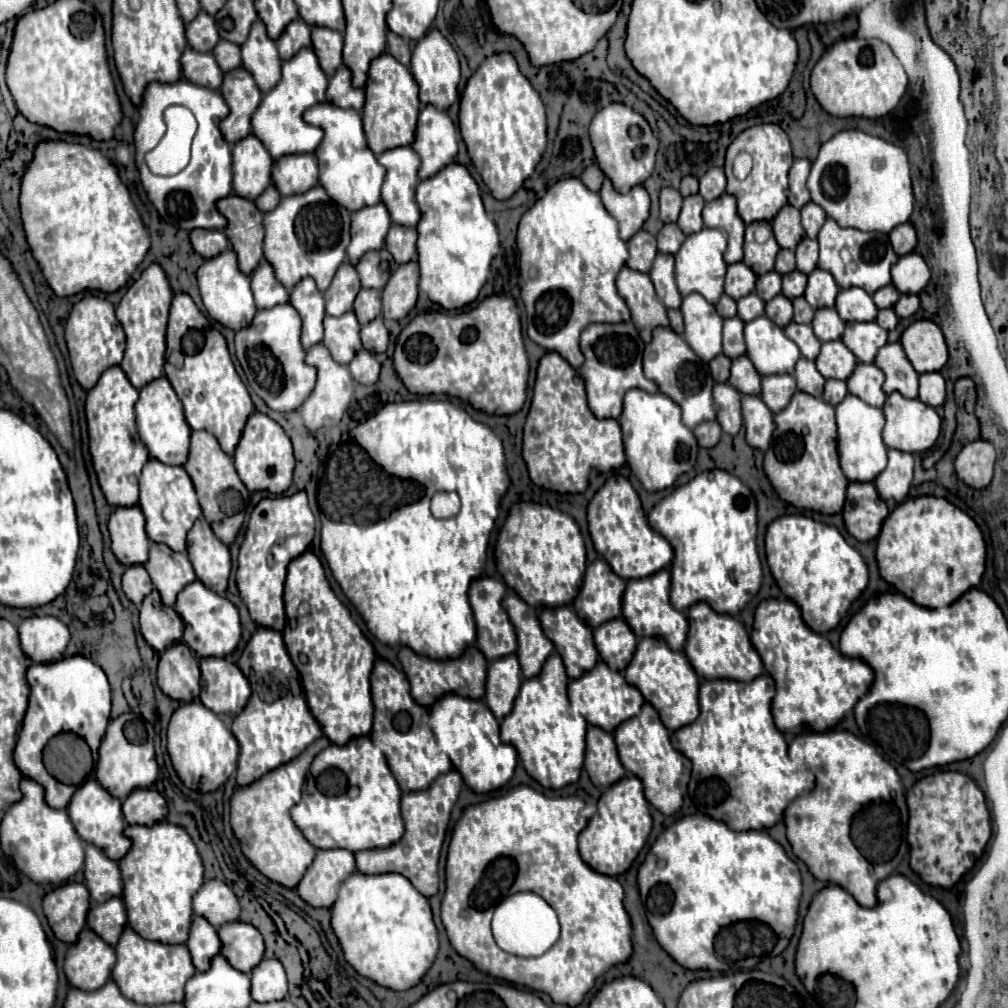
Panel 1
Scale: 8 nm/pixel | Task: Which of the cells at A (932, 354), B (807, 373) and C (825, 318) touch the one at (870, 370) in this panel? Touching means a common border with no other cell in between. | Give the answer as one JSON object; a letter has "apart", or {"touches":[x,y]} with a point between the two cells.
{"A":"apart","B":"apart","C":"apart"}

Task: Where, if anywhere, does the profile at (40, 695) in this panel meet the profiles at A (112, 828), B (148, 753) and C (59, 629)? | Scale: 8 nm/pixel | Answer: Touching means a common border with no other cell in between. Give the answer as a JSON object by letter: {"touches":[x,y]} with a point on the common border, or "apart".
{"A":{"touches":[71,798]},"B":{"touches":[102,737]},"C":{"touches":[48,664]}}

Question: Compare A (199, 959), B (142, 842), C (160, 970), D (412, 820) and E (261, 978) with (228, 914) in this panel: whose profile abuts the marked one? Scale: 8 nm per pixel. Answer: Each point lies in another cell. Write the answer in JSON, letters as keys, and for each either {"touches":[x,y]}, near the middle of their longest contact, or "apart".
{"A":{"touches":[207,920]},"B":{"touches":[193,896]},"C":"apart","D":"apart","E":"apart"}

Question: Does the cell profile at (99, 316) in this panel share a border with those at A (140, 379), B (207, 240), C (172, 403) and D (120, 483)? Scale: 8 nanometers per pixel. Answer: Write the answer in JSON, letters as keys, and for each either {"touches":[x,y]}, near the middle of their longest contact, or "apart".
{"A":{"touches":[123,333]},"B":"apart","C":"apart","D":{"touches":[101,374]}}

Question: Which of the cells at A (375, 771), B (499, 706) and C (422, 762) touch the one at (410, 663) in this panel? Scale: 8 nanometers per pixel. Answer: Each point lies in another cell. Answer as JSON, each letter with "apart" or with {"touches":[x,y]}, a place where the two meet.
{"A":"apart","B":{"touches":[486,681]},"C":{"touches":[410,690]}}

